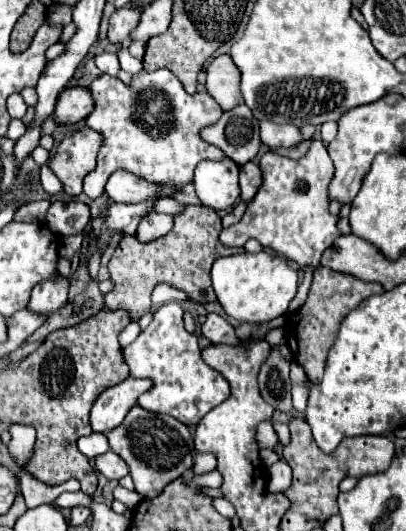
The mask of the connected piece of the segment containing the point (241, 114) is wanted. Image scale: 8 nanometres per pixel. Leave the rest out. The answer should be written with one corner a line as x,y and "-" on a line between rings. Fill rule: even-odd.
238,105
232,111
222,113
218,123
208,125
200,131
206,143
212,143
224,151
234,163
244,165
252,161
262,145
258,135
258,119
246,105

